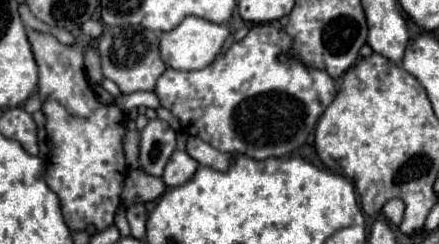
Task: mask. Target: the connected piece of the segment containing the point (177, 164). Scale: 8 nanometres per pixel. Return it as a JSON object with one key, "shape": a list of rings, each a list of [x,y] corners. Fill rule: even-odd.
{"shape":[[[175,150],[163,170],[163,182],[165,186],[181,186],[181,182],[185,182],[185,178],[189,178],[189,174],[193,174],[193,170],[197,170],[197,162],[193,162],[193,158],[189,158],[189,154]]]}

